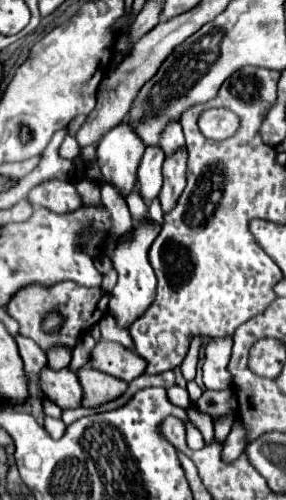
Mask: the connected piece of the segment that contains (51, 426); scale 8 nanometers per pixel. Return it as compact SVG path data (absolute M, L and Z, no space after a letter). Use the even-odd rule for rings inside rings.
M45 416L45 430L51 434L51 438L61 438L63 436L63 432L65 432L65 424L61 422L61 420L55 420L55 418L49 418L49 416Z

